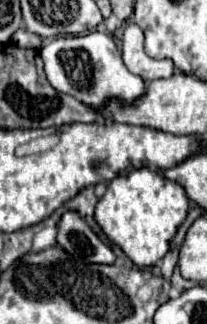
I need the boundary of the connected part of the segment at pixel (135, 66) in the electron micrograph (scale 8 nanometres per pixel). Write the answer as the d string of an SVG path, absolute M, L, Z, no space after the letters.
M129 23L125 27L123 33L123 61L127 65L127 69L139 77L143 77L145 81L153 81L153 79L167 79L173 75L175 67L169 59L157 61L153 57L149 57L143 49L143 31L135 25Z

